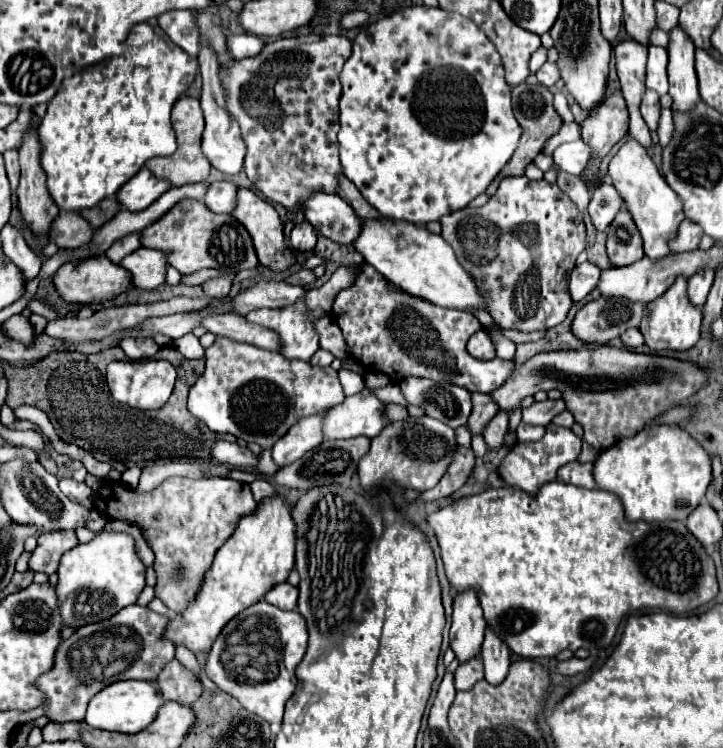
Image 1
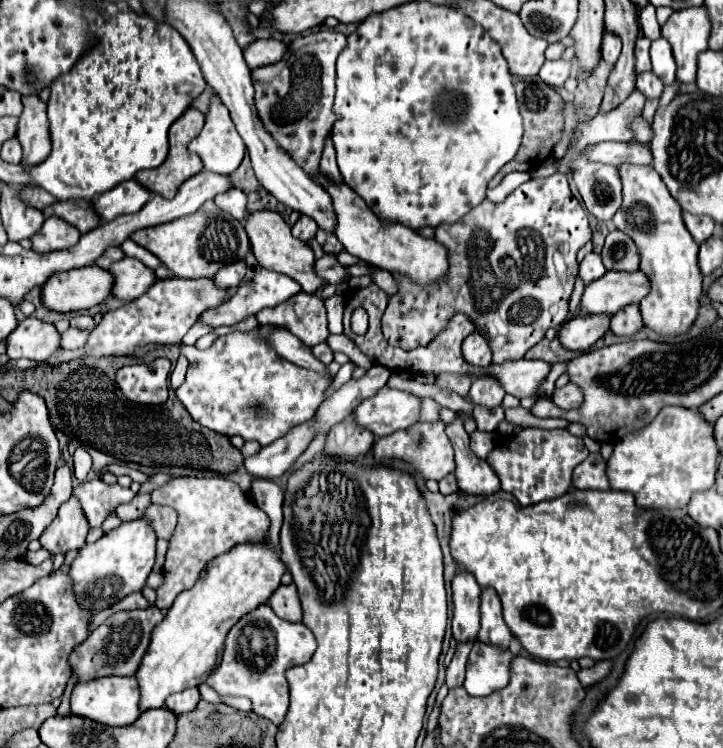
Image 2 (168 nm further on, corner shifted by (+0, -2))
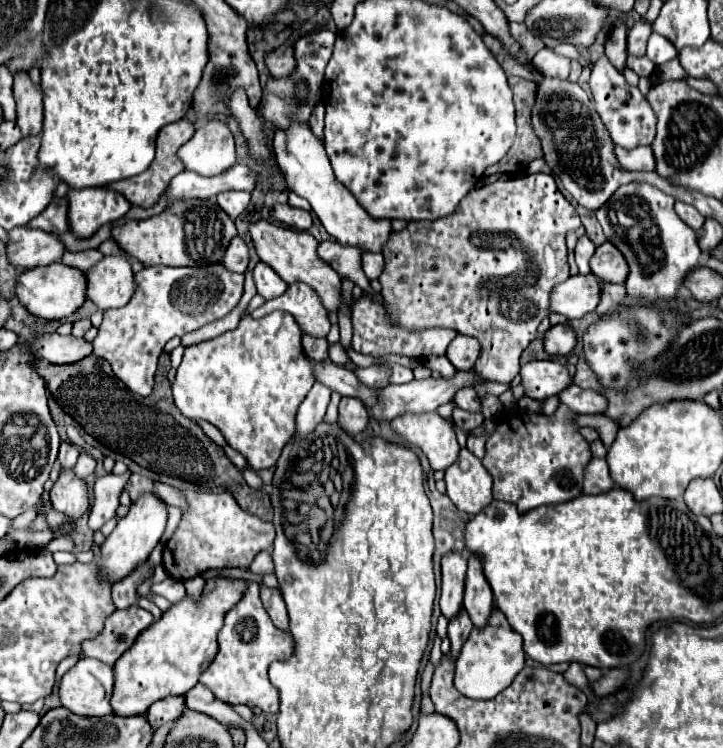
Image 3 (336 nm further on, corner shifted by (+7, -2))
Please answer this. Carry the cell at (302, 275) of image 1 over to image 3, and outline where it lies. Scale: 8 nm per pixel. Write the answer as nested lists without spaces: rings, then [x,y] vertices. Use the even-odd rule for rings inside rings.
[[[323,241],[319,245],[319,255],[325,259],[341,277],[349,277],[355,285],[359,285],[363,291],[369,285],[367,275],[361,269],[361,247],[341,247],[337,241]]]

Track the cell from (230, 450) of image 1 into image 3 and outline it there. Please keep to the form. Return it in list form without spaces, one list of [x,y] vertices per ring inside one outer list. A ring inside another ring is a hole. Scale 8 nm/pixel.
[[[315,383],[309,391],[309,395],[305,397],[305,401],[299,407],[297,413],[297,437],[303,439],[305,435],[309,435],[313,431],[313,427],[323,421],[327,405],[329,405],[329,387],[325,387],[323,383]]]

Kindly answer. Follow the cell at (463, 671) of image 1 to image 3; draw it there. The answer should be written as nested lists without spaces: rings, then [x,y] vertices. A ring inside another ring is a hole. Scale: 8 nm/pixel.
[[[493,607],[493,615],[489,617],[489,623],[485,627],[473,627],[469,639],[465,641],[455,667],[455,687],[461,695],[471,699],[493,699],[497,693],[501,693],[505,687],[513,683],[517,673],[525,665],[525,653],[521,647],[523,639],[517,635],[505,615]]]

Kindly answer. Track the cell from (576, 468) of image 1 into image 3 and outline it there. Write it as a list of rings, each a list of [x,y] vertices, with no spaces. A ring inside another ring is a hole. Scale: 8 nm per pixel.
[[[591,459],[585,469],[585,481],[583,481],[583,493],[605,493],[613,489],[613,479],[609,475],[609,465],[605,459]]]

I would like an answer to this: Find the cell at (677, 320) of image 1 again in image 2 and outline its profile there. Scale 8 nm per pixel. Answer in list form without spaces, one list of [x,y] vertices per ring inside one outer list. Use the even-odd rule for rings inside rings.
[[[624,163],[624,165],[620,165],[618,171],[620,171],[622,185],[624,185],[624,191],[622,191],[624,203],[622,203],[620,211],[614,215],[612,223],[634,239],[634,243],[638,245],[640,255],[642,255],[640,271],[644,271],[652,283],[650,293],[640,301],[644,325],[662,337],[684,335],[694,325],[694,321],[698,317],[698,309],[700,309],[702,275],[698,269],[698,245],[694,243],[692,235],[684,227],[680,205],[676,203],[676,199],[672,199],[670,191],[664,187],[664,181],[660,179],[660,175],[656,175],[656,171],[650,165],[626,165]]]

